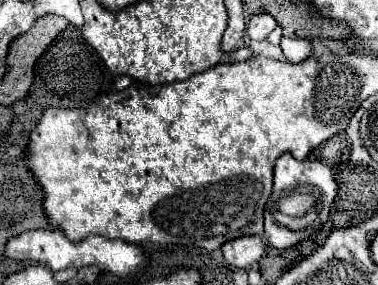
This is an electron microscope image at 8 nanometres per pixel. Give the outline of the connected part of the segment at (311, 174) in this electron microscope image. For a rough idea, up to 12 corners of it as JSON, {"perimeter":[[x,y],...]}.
{"perimeter":[[280,155],[274,191],[306,185],[320,191],[328,215],[338,191],[334,171],[322,161]]}

